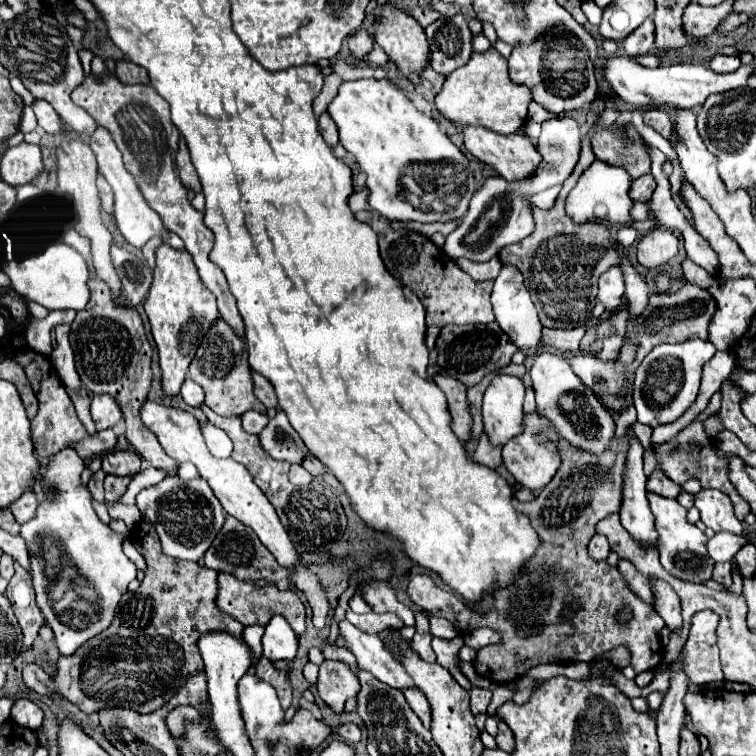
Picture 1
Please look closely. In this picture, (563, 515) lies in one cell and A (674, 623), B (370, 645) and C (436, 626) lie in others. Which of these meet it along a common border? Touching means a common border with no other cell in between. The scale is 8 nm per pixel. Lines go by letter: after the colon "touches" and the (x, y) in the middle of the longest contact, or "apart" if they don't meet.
A: touches (658, 615)
B: apart
C: touches (447, 620)

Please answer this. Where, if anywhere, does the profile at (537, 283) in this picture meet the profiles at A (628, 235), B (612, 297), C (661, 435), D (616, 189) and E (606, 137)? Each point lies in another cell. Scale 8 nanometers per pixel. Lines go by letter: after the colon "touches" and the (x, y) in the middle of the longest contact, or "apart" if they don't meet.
A: touches (617, 243)
B: touches (598, 280)
C: apart
D: touches (567, 195)
E: touches (591, 145)

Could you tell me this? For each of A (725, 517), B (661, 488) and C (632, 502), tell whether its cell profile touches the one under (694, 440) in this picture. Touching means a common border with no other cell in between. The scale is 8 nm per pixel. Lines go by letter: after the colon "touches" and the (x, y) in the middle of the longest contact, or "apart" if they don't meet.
A: touches (730, 499)
B: touches (665, 476)
C: touches (642, 454)

